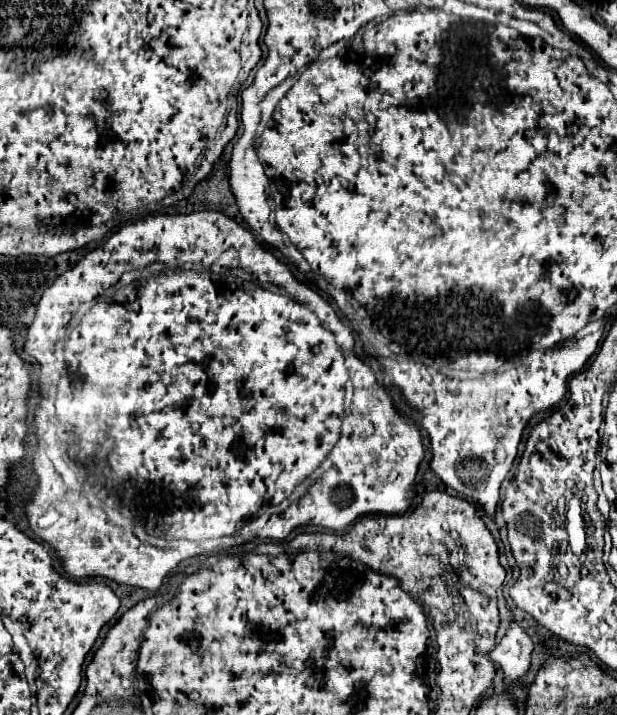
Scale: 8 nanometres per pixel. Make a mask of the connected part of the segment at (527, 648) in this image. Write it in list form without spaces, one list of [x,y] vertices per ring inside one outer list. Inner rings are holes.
[[[511,622],[503,640],[491,650],[489,656],[493,662],[497,662],[503,668],[505,682],[511,684],[527,672],[531,662],[531,652],[533,652],[531,638],[517,622]]]

